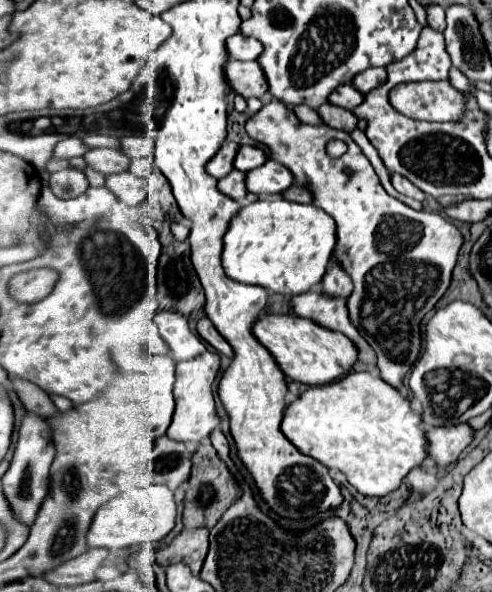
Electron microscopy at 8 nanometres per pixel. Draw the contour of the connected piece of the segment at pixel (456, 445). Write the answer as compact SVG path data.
M467 423L453 427L433 427L427 431L427 453L439 465L453 465L461 451L473 441L473 431Z

